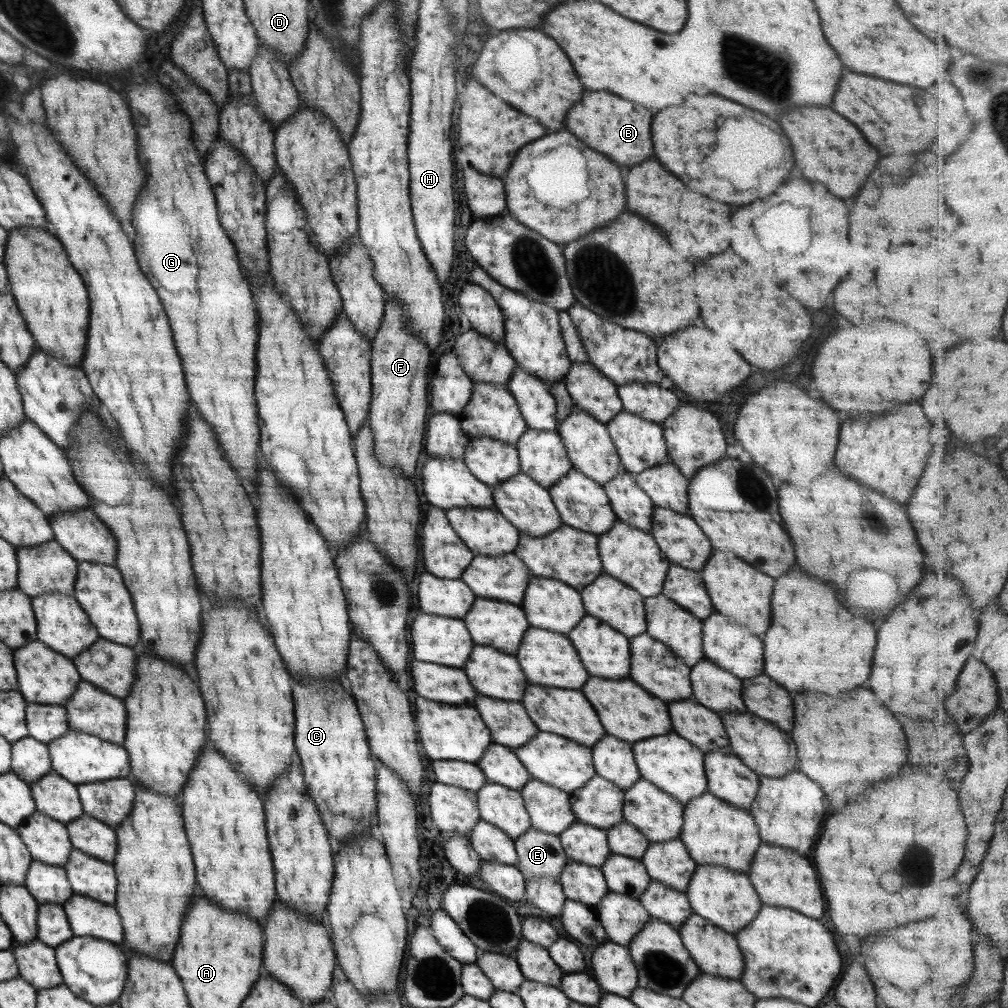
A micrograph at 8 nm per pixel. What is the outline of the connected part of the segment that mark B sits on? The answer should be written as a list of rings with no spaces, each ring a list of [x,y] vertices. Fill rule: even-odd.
[[[585,92],[583,98],[569,110],[565,118],[565,128],[573,136],[577,136],[583,144],[607,156],[619,166],[641,164],[653,154],[649,126],[651,126],[651,114],[645,108],[621,100],[607,92]],[[605,112],[607,112],[607,120],[605,120]]]

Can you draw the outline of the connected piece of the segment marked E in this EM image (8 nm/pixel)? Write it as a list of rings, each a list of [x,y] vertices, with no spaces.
[[[529,828],[514,840],[517,862],[515,866],[524,880],[548,877],[557,879],[569,862],[558,836]]]

